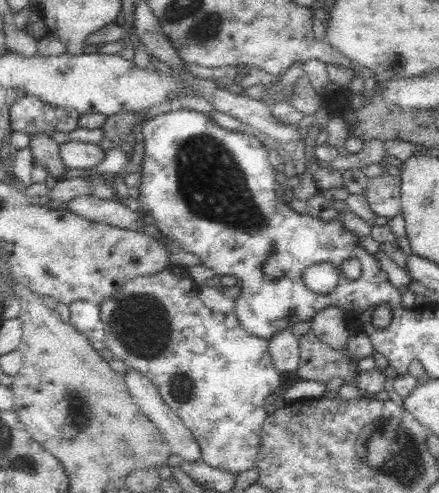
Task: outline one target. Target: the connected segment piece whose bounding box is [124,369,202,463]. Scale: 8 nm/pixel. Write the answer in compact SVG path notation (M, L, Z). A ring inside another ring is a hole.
M130 369L124 378L136 407L158 427L171 454L177 454L185 462L202 462L198 441L182 419L162 401L151 380L134 369Z

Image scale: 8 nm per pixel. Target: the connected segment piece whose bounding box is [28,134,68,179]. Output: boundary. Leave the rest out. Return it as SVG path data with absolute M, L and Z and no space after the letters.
M46 134L30 137L31 142L28 146L31 148L34 163L40 164L48 175L60 179L68 169L60 157L60 145Z

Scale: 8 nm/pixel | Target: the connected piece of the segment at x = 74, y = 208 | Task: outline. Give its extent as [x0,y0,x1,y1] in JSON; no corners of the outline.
[66,194,143,229]

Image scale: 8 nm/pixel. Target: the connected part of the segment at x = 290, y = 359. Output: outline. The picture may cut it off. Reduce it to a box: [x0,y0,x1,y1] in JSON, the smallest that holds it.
[268,330,301,375]

